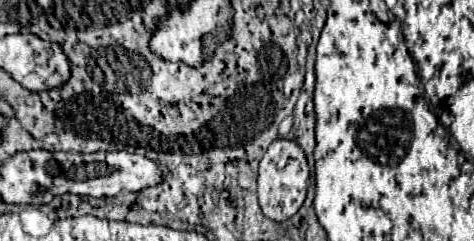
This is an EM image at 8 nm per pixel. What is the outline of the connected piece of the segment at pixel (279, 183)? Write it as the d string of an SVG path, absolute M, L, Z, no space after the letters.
M284 138L274 140L266 150L258 170L258 200L264 216L274 222L284 222L292 218L298 212L298 208L304 204L308 174L310 174L308 162L300 146L294 140L284 140Z

